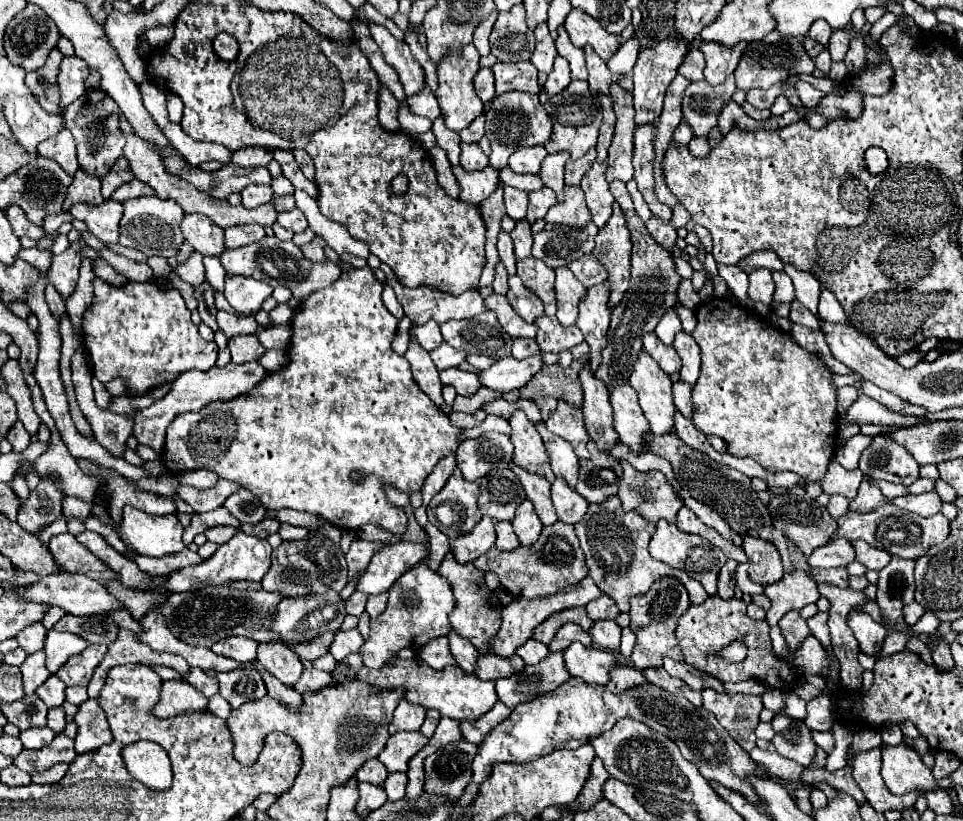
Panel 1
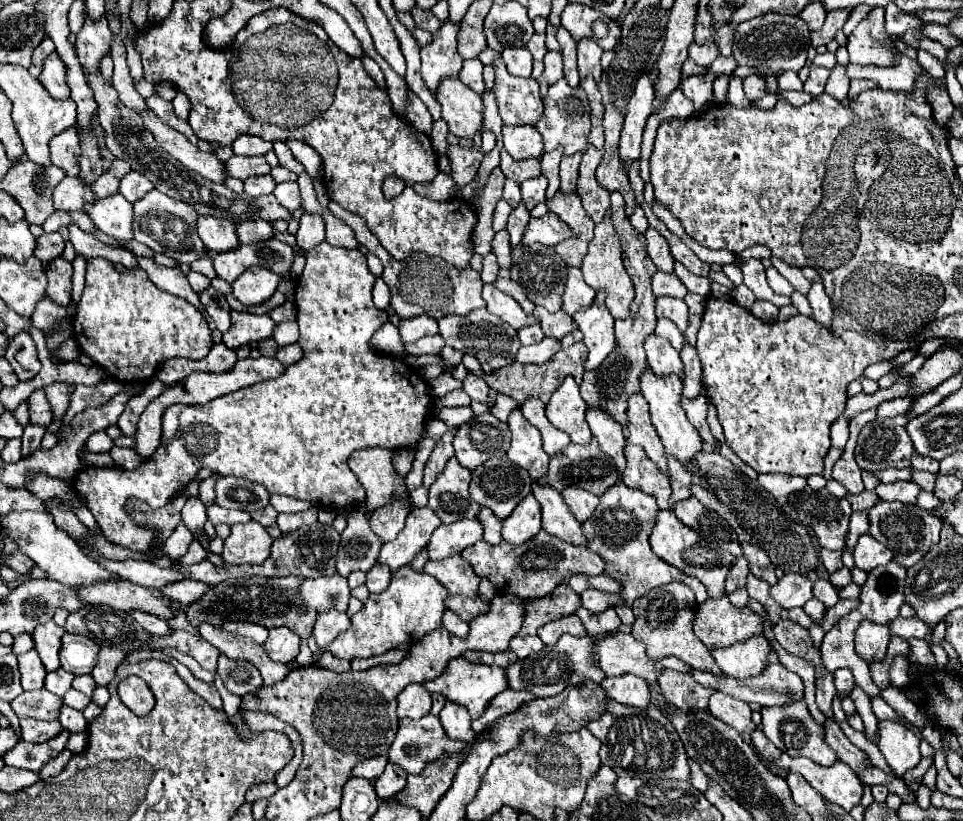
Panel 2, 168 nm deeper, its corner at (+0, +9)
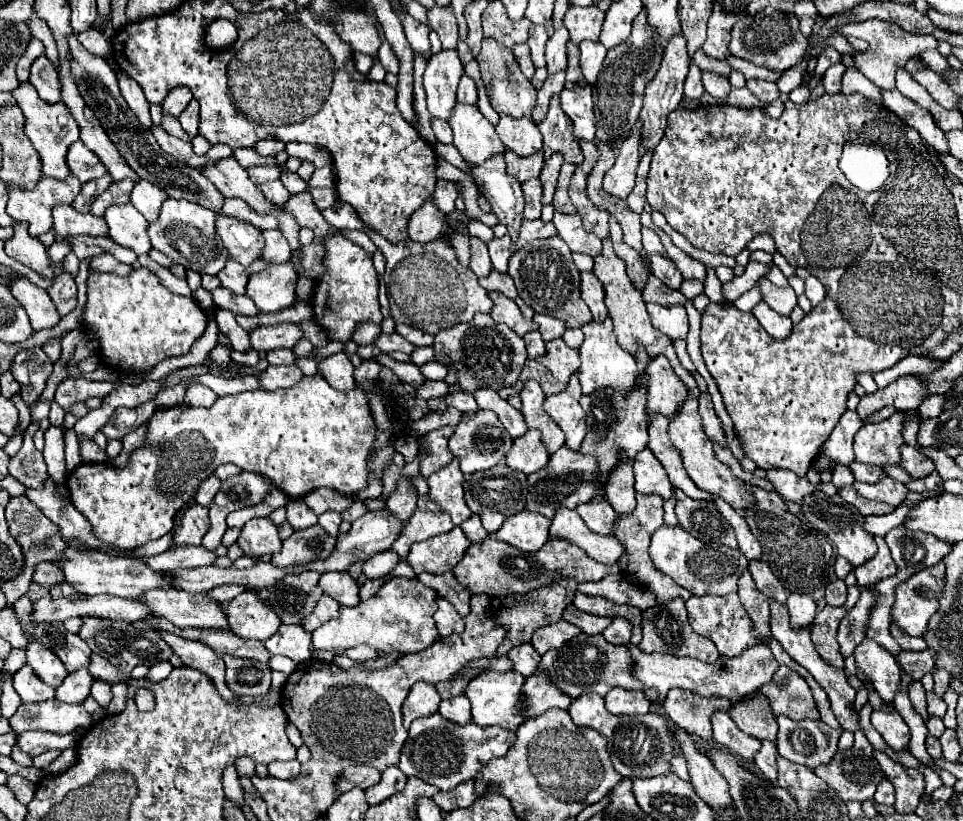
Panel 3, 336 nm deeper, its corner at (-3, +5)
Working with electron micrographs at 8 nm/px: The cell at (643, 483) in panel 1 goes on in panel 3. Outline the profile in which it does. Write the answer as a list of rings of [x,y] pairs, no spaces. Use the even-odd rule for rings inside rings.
[[[648,447],[636,455],[634,473],[636,473],[634,489],[638,493],[646,493],[646,495],[654,493],[654,495],[660,495],[664,499],[670,499],[672,485],[668,481],[668,475],[666,475],[664,467],[660,465],[660,461],[656,461],[656,457],[652,455],[652,451]]]

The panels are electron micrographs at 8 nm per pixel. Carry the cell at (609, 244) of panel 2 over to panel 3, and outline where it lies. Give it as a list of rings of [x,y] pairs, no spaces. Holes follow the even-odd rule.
[[[610,237],[602,239],[602,253],[598,257],[594,257],[594,275],[598,277],[598,281],[602,281],[602,287],[604,287],[604,301],[606,301],[606,307],[608,307],[608,313],[610,313],[610,319],[614,323],[614,333],[618,337],[618,343],[622,345],[622,349],[626,349],[628,353],[636,353],[636,345],[642,343],[648,351],[650,357],[656,357],[656,355],[664,355],[668,357],[674,373],[686,383],[690,395],[698,397],[698,387],[696,387],[696,381],[694,377],[680,365],[678,357],[676,357],[676,351],[674,351],[674,345],[672,341],[664,335],[664,333],[658,333],[658,329],[654,329],[654,325],[650,323],[650,317],[648,317],[648,311],[646,311],[646,303],[642,299],[642,291],[640,289],[634,289],[634,285],[630,285],[630,279],[626,277],[626,269],[624,269],[624,261],[616,257],[612,245],[610,245]]]

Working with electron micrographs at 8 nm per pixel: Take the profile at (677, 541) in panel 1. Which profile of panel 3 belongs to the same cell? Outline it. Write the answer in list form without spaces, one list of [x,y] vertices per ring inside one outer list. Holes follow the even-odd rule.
[[[662,525],[654,531],[650,541],[650,559],[654,561],[656,569],[670,575],[678,585],[686,587],[690,593],[698,597],[734,593],[738,589],[736,581],[740,573],[748,567],[748,559],[740,549],[730,549],[720,543],[706,545],[700,539],[692,537],[688,531],[684,531],[680,525]]]

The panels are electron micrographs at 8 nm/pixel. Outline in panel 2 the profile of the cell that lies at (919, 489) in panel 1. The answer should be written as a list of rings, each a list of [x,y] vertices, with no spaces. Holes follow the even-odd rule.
[[[883,469],[883,471],[877,471],[875,477],[877,477],[881,483],[911,481],[911,469]]]

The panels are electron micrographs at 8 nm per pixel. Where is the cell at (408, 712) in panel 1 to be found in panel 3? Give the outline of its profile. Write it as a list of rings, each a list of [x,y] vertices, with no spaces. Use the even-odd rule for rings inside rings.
[[[416,683],[404,705],[402,705],[402,713],[404,713],[404,727],[408,729],[410,723],[418,717],[426,717],[426,715],[432,715],[434,711],[438,711],[438,705],[440,705],[440,697],[434,689],[434,685],[430,683]]]

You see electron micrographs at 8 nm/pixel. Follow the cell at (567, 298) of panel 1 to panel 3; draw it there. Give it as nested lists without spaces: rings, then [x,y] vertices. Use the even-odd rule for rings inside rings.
[[[582,273],[580,275],[580,297],[590,307],[594,321],[604,321],[608,317],[606,305],[604,305],[604,289],[602,283],[594,277],[594,273]]]

